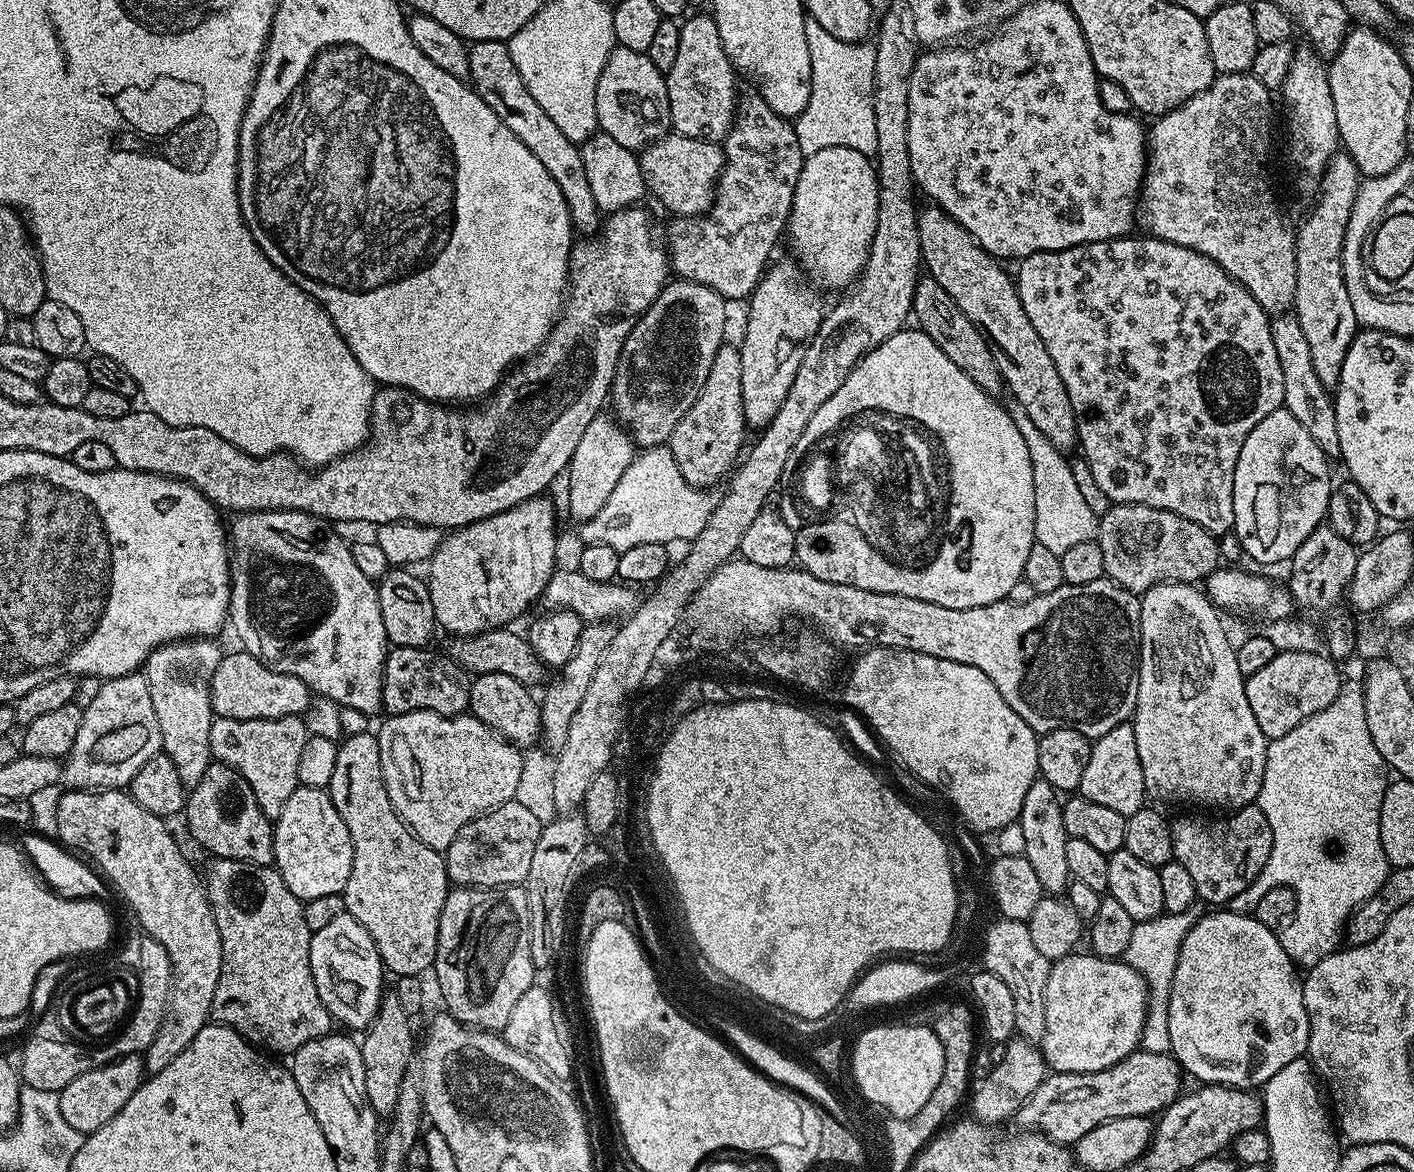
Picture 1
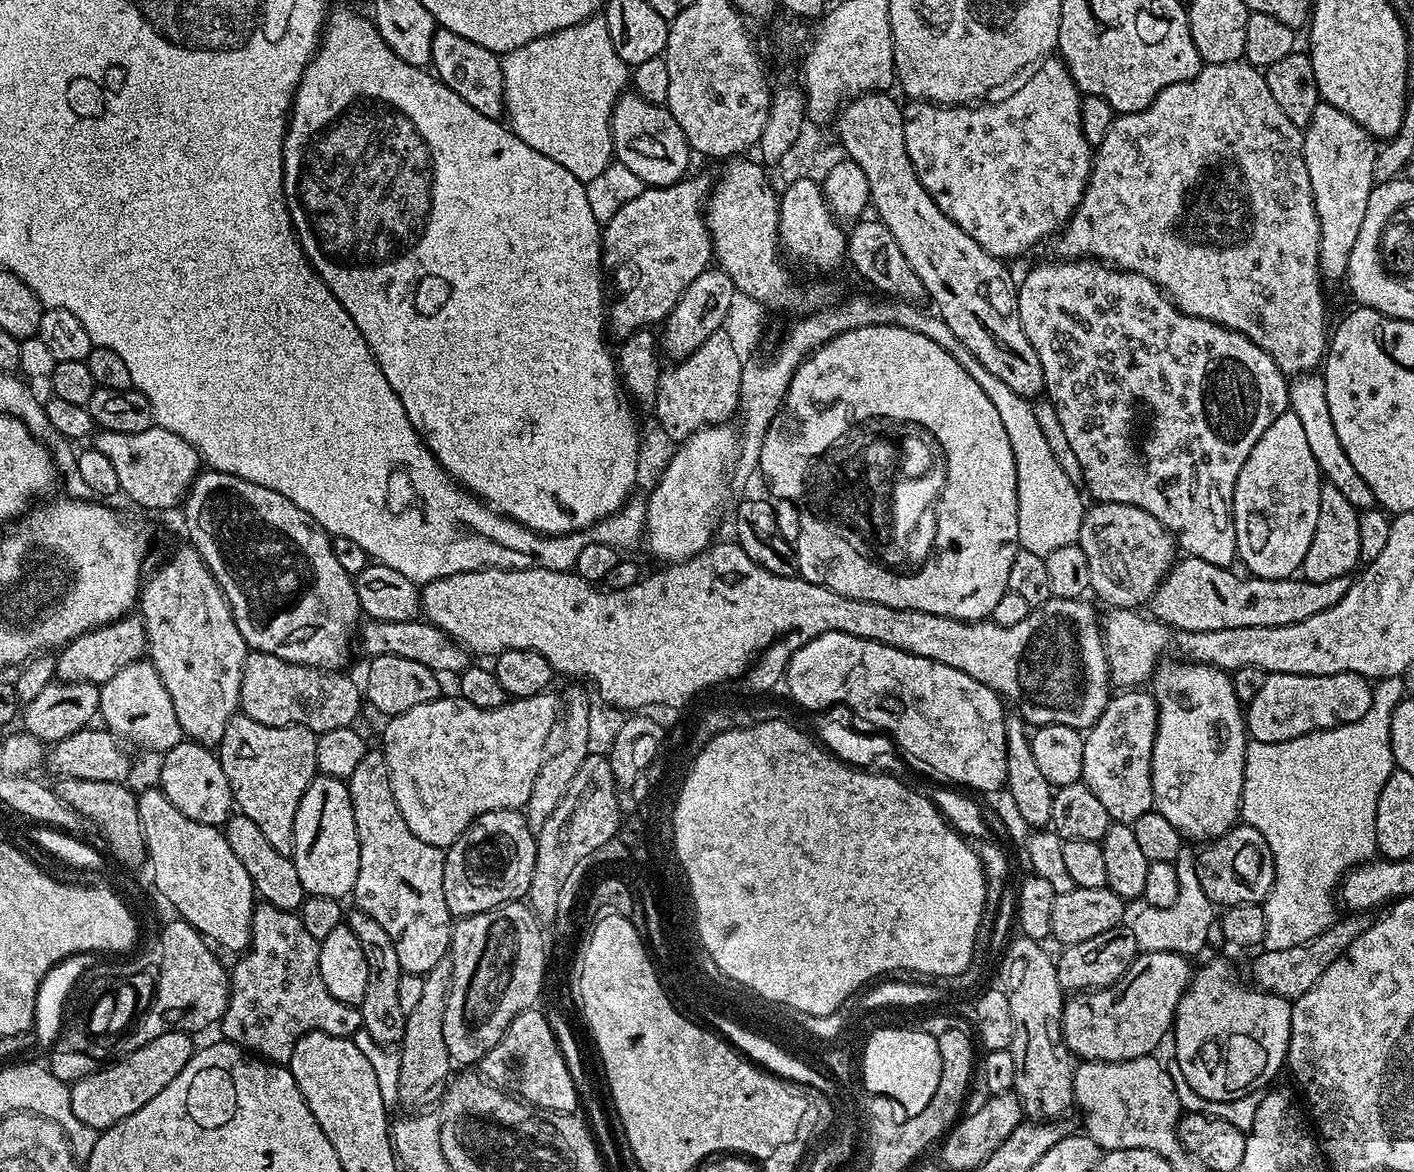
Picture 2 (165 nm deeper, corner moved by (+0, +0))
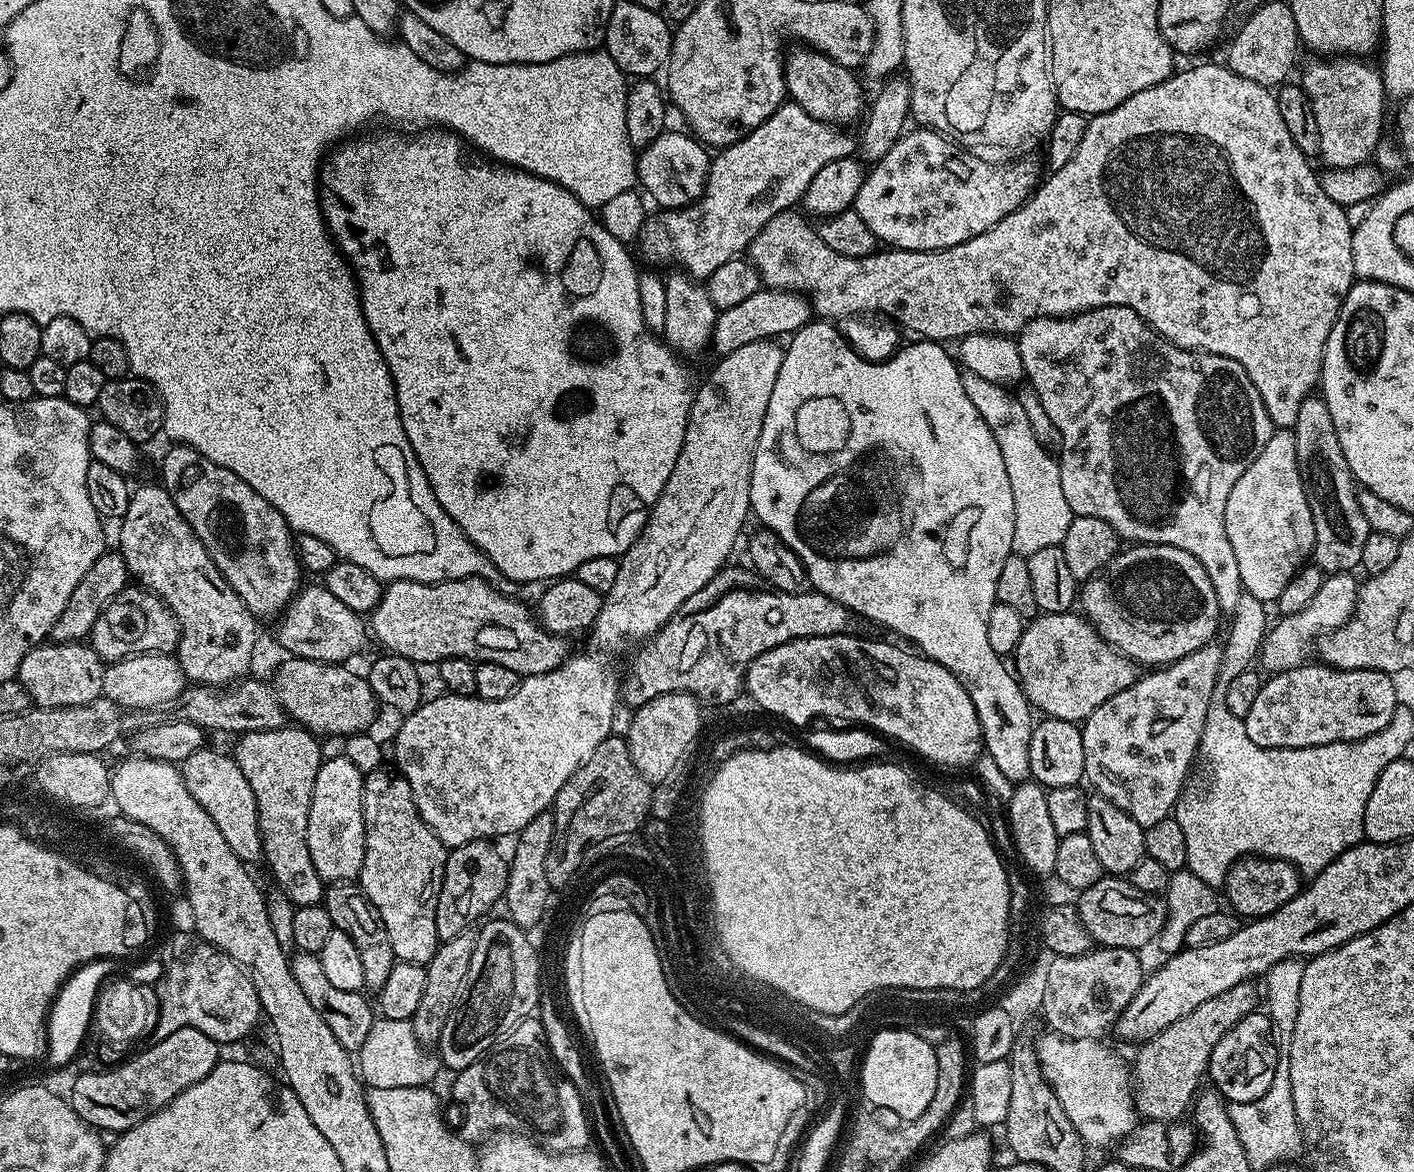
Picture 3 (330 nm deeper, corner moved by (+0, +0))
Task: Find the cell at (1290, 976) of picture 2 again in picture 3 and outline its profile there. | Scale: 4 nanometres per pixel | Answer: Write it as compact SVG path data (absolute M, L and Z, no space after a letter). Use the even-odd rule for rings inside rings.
M1245 982L1238 986L1230 986L1230 990L1217 994L1215 998L1206 998L1206 1002L1202 1002L1202 1006L1194 1006L1194 1010L1190 1010L1190 1014L1178 1018L1178 1022L1170 1022L1170 1026L1166 1026L1166 1030L1154 1034L1139 1045L1140 1053L1136 1056L1136 1068L1134 1064L1134 1095L1137 1113L1145 1121L1179 1121L1184 1116L1183 1112L1187 1108L1189 1111L1193 1107L1202 1088L1200 1079L1202 1081L1205 1079L1214 1046L1218 1046L1222 1034L1229 1032L1239 1020L1257 1011L1256 986L1255 983Z

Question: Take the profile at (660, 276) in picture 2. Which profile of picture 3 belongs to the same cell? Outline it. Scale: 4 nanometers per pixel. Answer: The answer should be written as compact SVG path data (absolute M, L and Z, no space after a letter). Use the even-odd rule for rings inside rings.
M785 102L774 114L770 114L770 118L766 118L766 122L762 122L762 126L758 126L750 134L743 136L738 142L729 144L727 148L721 148L711 157L708 165L708 181L704 187L704 193L700 195L700 199L694 204L689 204L686 208L670 208L667 211L657 211L657 216L645 219L644 229L641 230L638 237L638 245L640 244L640 252L649 260L649 265L660 266L656 264L668 264L673 260L676 266L679 266L687 275L701 281L707 281L710 274L714 274L714 270L718 270L718 266L722 266L722 262L730 262L737 259L741 254L747 253L749 244L752 239L762 230L762 226L766 226L766 222L770 222L770 218L774 218L780 212L786 212L795 209L797 205L804 199L804 191L806 186L810 186L810 178L814 178L814 174L818 174L818 170L822 170L822 166L826 166L830 162L838 162L838 158L846 158L853 155L857 151L858 140L855 135L851 136L848 130L843 127L827 124L818 118L812 118L810 114L806 114L806 110L802 110L802 106Z

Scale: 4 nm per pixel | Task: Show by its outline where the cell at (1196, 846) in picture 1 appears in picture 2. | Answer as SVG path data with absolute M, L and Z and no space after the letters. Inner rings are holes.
M1237 823L1225 836L1211 841L1205 848L1208 849L1197 855L1196 873L1198 882L1202 882L1202 890L1206 890L1206 898L1210 898L1213 905L1265 903L1276 881L1276 867L1270 846L1266 846L1266 838L1254 830L1254 826Z

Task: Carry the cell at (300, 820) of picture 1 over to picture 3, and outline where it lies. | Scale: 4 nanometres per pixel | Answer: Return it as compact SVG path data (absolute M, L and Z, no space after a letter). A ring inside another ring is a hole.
M336 754L323 761L318 770L318 778L314 778L314 790L310 798L310 822L306 826L306 842L310 846L310 858L314 862L314 870L326 882L352 882L357 879L362 870L362 862L364 861L364 815L362 814L362 790L364 789L365 773L358 770L358 766L354 766L354 762L350 762L350 758L346 758L343 754Z

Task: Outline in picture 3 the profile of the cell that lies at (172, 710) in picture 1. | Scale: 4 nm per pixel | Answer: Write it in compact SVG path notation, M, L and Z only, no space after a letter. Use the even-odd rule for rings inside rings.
M159 483L144 484L133 491L130 502L126 506L126 514L119 521L120 545L119 554L125 560L129 577L139 587L147 588L158 598L164 600L167 606L176 615L180 623L180 641L174 653L185 677L196 686L223 686L231 684L243 677L244 672L252 664L252 655L256 652L256 624L257 617L234 594L234 590L222 578L218 566L210 558L206 546L194 534L190 522L182 518L178 506L174 506L174 498Z

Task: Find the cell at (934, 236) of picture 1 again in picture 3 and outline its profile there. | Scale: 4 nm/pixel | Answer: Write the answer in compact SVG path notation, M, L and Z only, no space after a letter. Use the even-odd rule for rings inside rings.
M792 46L784 58L784 90L787 99L802 106L806 114L827 124L848 126L851 120L859 121L866 108L866 96L860 89L860 80L853 69L834 62L826 54L807 46Z

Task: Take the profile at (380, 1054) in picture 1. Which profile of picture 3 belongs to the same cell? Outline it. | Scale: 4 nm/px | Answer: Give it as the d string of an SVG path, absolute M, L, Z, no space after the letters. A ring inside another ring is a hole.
M332 882L325 887L324 909L330 914L330 922L333 928L342 930L350 937L350 942L358 950L362 961L362 978L364 988L369 993L379 993L382 982L390 975L390 970L398 963L394 954L394 946L390 946L390 934L386 934L386 926L376 909L369 904L364 892L356 882Z

